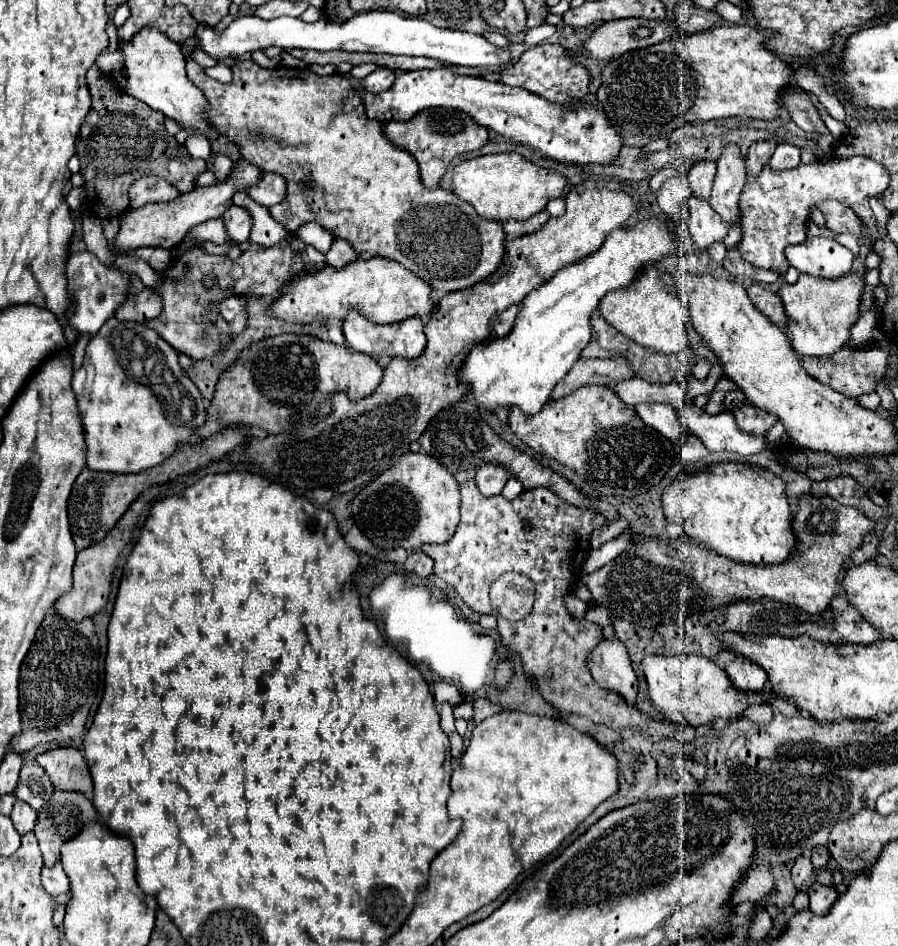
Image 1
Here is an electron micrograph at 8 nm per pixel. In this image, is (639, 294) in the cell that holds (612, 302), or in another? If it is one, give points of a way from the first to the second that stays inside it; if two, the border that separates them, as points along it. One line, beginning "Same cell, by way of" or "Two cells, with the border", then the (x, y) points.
Same cell, by way of (625, 296)

